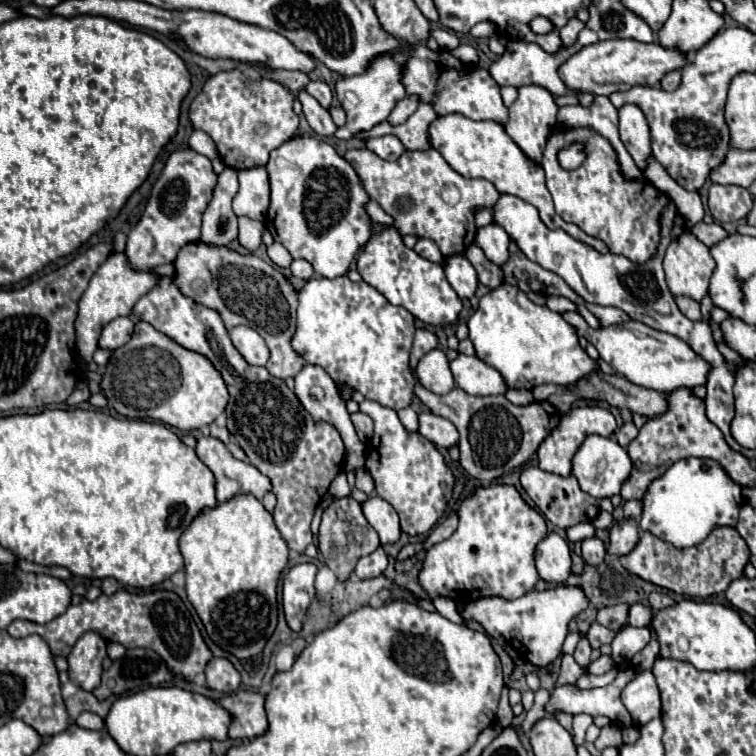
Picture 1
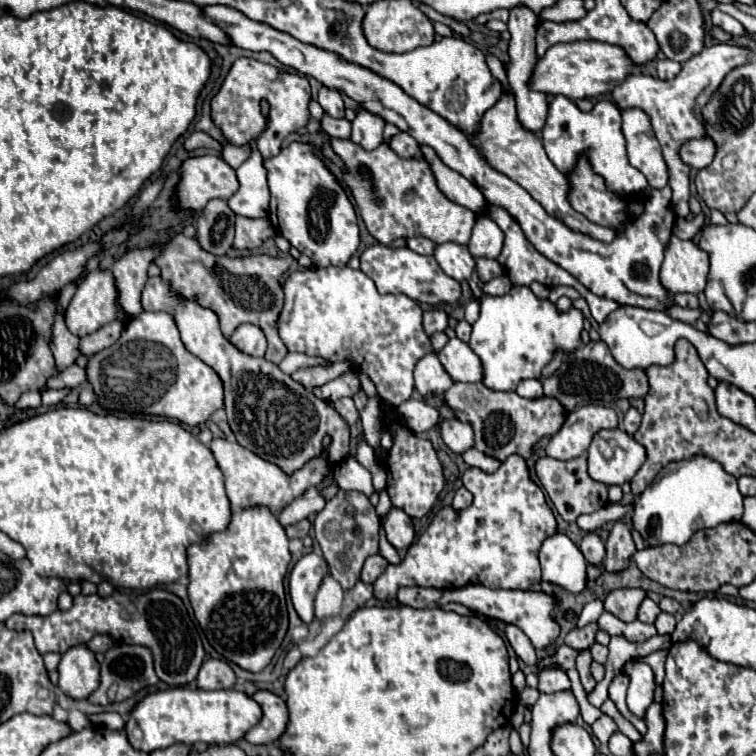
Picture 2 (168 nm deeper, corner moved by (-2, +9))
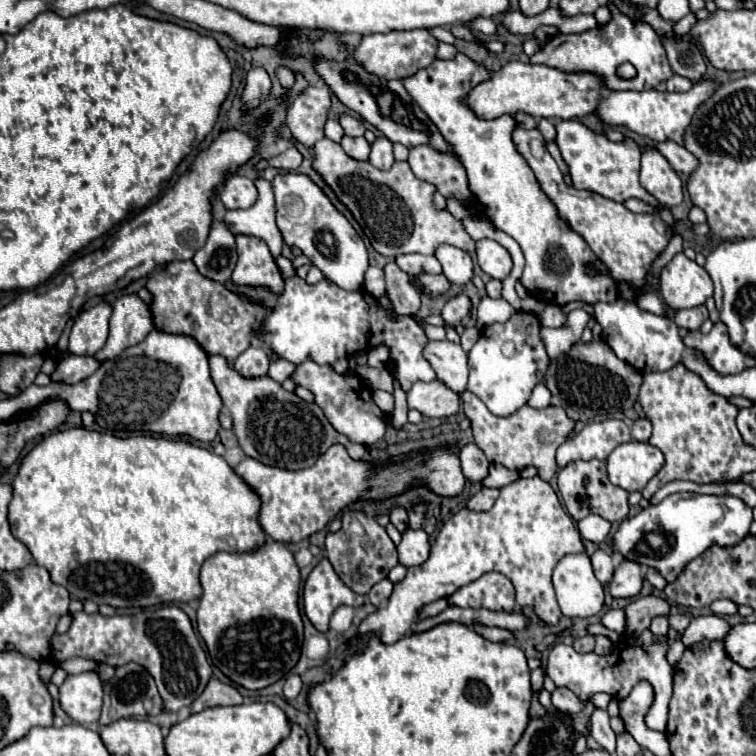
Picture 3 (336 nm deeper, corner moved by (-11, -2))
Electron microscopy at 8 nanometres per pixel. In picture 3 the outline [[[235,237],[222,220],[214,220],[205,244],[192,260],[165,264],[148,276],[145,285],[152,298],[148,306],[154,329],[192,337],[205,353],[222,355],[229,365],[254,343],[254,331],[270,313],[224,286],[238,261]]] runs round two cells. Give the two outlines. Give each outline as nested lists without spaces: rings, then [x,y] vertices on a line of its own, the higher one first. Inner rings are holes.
[[[214,220],[207,240],[195,253],[192,262],[203,277],[226,283],[238,261],[235,237],[222,220]]]
[[[192,260],[174,261],[154,270],[145,288],[152,298],[148,306],[154,329],[192,337],[205,353],[222,355],[229,365],[254,343],[254,331],[270,313],[270,309],[232,293],[224,284],[200,275]]]

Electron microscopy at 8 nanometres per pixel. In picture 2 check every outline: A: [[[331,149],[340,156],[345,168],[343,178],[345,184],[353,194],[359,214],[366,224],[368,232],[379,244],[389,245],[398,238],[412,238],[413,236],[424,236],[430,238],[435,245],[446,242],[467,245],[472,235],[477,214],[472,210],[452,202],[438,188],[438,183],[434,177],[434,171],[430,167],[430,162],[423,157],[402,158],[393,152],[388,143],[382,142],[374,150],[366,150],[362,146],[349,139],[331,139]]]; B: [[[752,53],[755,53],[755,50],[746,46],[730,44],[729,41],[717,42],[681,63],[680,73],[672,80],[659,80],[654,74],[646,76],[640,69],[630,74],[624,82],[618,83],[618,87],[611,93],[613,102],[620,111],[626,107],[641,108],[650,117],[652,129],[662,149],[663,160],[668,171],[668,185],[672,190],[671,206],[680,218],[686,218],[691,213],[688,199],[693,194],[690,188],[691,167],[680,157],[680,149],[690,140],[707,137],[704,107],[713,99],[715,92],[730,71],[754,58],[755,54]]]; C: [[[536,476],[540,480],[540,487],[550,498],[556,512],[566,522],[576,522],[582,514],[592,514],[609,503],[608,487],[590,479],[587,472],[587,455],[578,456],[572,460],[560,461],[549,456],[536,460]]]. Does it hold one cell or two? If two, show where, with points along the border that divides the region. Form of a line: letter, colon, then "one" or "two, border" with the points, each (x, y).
A: one
B: one
C: one

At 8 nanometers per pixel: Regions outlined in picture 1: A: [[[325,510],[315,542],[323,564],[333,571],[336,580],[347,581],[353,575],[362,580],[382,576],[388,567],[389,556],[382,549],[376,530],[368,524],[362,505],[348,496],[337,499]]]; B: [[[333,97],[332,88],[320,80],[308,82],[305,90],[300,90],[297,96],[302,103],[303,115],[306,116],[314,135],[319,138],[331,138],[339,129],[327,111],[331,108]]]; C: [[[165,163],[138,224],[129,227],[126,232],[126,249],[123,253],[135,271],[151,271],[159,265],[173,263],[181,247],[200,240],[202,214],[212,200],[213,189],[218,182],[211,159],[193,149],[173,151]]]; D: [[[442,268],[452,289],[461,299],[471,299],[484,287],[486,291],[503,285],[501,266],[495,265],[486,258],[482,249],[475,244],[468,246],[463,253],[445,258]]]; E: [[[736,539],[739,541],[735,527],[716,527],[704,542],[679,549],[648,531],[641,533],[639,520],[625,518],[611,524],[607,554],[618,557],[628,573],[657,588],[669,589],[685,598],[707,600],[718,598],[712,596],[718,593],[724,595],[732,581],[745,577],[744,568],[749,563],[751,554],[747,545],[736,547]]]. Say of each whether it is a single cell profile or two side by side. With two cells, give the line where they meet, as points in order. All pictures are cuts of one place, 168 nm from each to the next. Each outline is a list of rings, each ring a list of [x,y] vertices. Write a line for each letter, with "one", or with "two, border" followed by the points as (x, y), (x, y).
A: two, border (380, 546), (372, 552), (365, 554), (356, 562), (353, 574)
B: two, border (305, 89), (316, 99), (327, 109)
C: one
D: two, border (463, 253), (473, 266), (480, 286)
E: two, border (640, 532), (637, 542), (631, 550), (619, 558)

